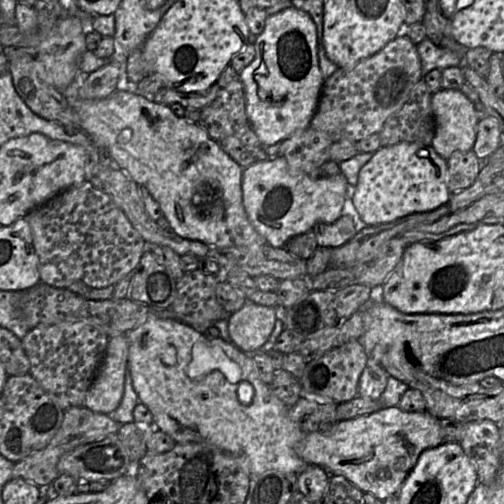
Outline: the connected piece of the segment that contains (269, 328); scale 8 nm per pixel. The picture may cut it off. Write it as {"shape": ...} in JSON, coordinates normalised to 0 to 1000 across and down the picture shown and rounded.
{"shape":[[[490,597],[452,631],[460,683],[488,702],[518,690],[538,665],[556,615]]]}

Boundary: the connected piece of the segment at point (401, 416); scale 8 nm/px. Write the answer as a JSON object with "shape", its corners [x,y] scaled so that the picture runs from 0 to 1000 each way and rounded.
{"shape":[[[790,806],[675,833],[645,853],[607,859],[587,887],[609,921],[631,923],[653,940],[677,942],[756,994],[790,978],[833,899],[879,879],[871,831],[845,813],[808,817]]]}

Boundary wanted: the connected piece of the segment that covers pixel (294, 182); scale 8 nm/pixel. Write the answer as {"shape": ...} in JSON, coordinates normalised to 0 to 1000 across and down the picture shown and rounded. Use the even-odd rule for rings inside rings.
{"shape":[[[562,310],[512,319],[484,333],[480,345],[482,407],[492,433],[528,484],[544,492],[563,490],[575,474],[617,458],[633,440],[667,438],[698,375],[679,343],[631,353],[577,345]]]}

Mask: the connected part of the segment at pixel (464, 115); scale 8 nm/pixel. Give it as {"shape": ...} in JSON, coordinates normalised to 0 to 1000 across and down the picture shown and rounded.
{"shape":[[[875,177],[857,188],[855,206],[863,234],[863,270],[855,288],[863,300],[887,319],[905,300],[937,298],[950,240],[940,204],[913,179]]]}

